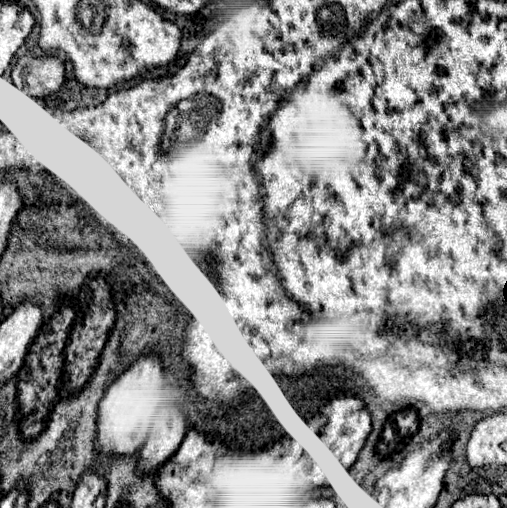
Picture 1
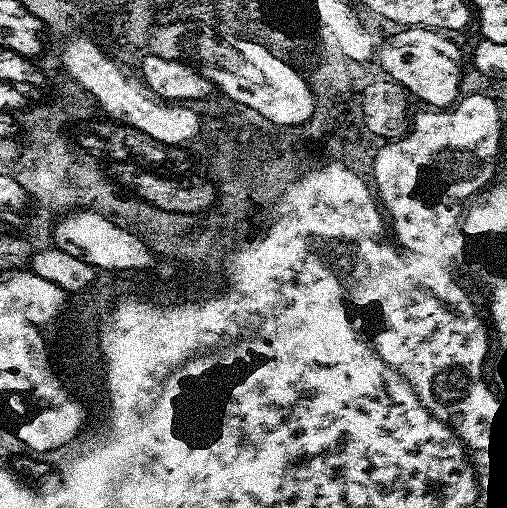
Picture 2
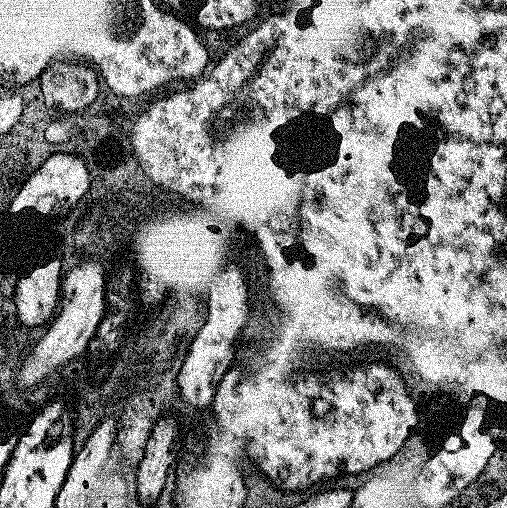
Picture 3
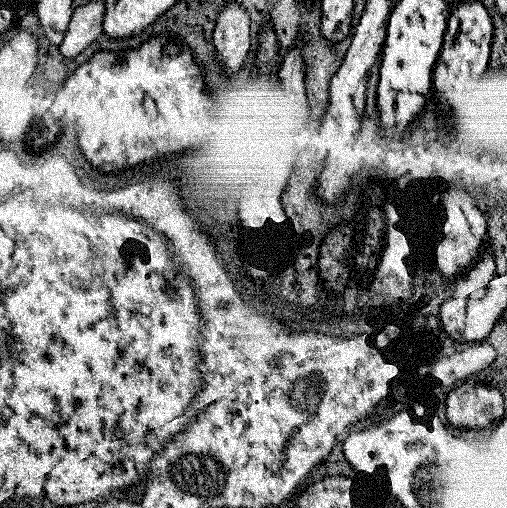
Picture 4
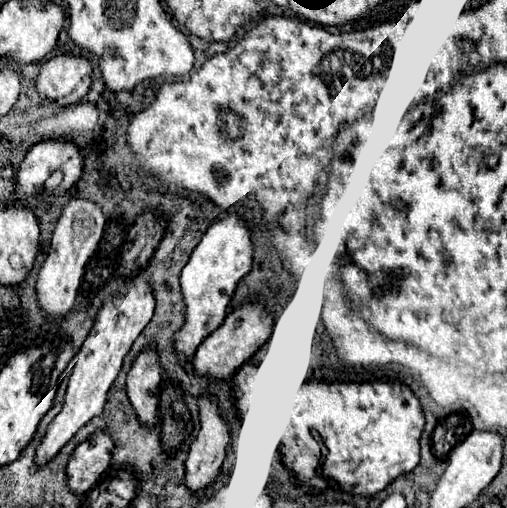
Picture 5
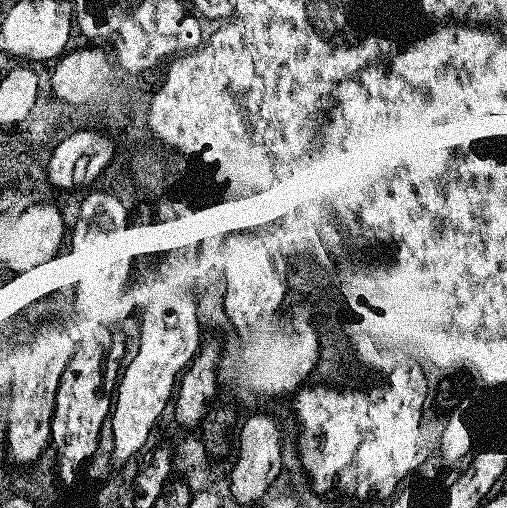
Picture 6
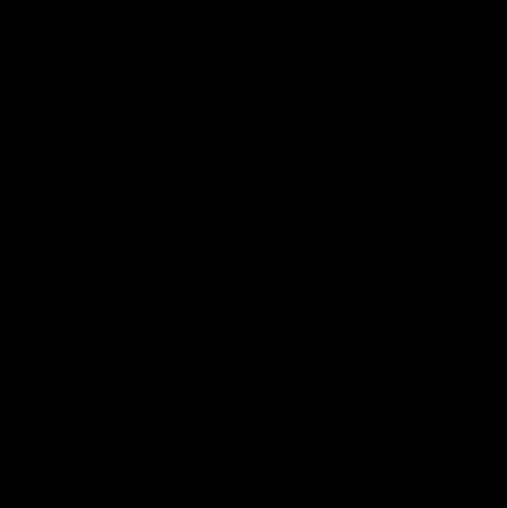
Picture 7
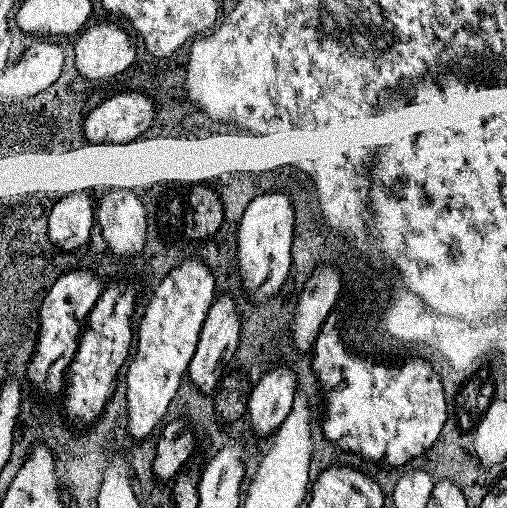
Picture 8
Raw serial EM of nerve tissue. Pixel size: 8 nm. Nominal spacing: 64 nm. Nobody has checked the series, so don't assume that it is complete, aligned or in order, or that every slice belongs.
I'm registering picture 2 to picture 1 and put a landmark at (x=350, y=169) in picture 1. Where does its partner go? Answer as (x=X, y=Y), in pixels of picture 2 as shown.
(x=300, y=402)

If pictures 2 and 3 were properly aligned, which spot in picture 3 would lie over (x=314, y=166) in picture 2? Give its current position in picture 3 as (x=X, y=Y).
(x=122, y=161)

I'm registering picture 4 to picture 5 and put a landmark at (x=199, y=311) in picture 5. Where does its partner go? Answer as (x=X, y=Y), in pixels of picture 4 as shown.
(x=263, y=198)

